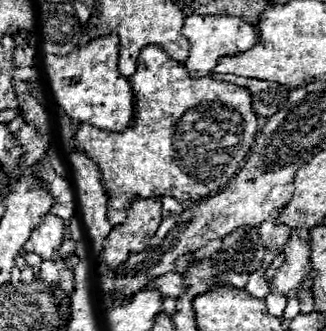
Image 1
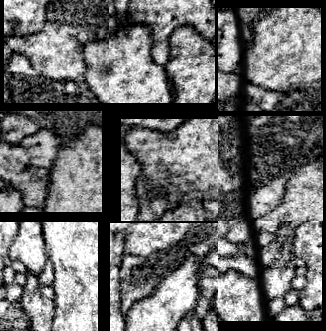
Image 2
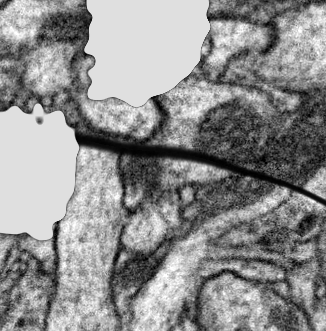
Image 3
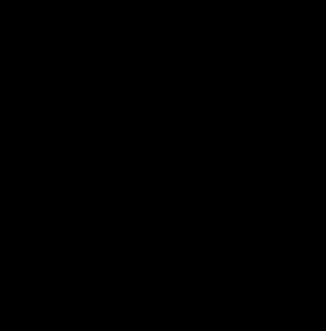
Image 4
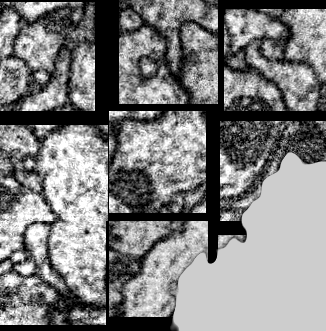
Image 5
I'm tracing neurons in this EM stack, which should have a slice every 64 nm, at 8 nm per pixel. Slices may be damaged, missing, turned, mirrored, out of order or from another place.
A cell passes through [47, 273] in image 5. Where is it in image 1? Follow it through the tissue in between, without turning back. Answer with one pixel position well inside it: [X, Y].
[50, 233]

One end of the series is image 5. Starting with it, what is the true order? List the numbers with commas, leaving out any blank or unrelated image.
5, 3, 2, 1

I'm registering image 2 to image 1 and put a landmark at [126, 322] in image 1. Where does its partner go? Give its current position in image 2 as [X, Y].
[159, 313]

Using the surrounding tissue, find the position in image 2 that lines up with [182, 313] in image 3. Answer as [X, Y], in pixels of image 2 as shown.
[192, 323]

